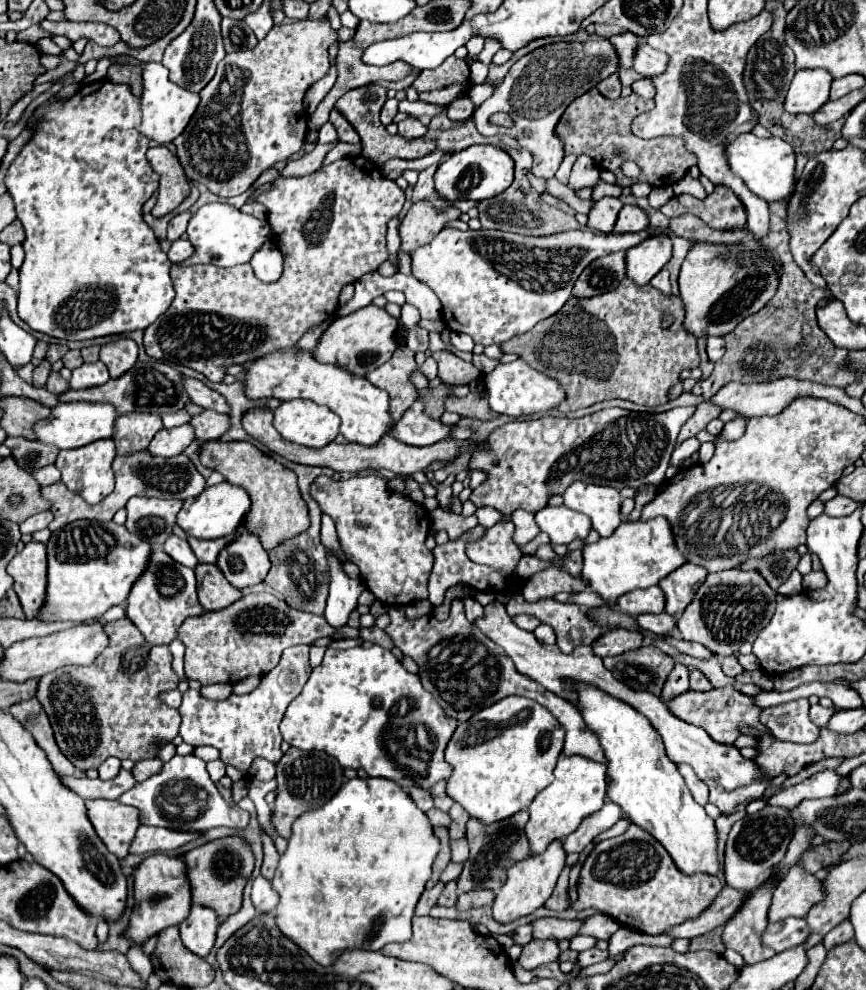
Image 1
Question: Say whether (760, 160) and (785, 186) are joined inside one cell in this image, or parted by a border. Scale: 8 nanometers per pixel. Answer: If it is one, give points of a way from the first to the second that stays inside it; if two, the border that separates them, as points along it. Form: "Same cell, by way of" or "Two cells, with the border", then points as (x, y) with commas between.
Same cell, by way of (773, 173)

